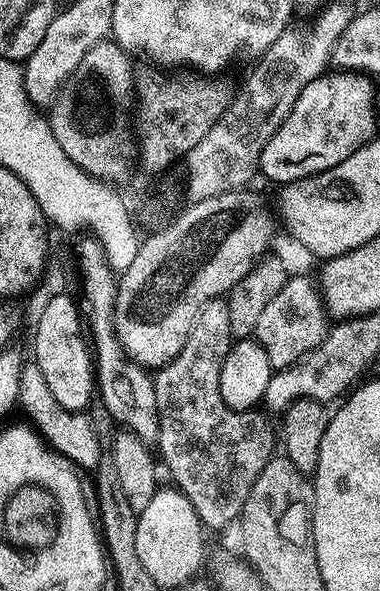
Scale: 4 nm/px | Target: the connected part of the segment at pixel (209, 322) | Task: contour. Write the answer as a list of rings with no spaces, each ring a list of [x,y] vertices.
[[[225,297],[207,299],[203,303],[203,307],[199,307],[199,315],[195,315],[195,323],[187,335],[187,343],[183,343],[183,351],[179,351],[179,355],[175,355],[175,359],[171,359],[166,365],[156,370],[153,377],[155,403],[159,407],[159,435],[155,442],[156,446],[161,447],[161,455],[165,459],[165,465],[169,468],[170,475],[173,476],[172,484],[180,489],[183,495],[187,495],[187,499],[191,499],[195,511],[201,517],[202,526],[208,527],[210,530],[212,530],[211,528],[221,529],[224,525],[231,524],[232,521],[234,524],[240,518],[243,503],[247,503],[247,495],[251,491],[251,487],[255,483],[259,471],[263,471],[263,467],[275,453],[275,449],[273,449],[273,441],[275,445],[274,430],[273,433],[269,430],[268,423],[257,414],[257,411],[242,411],[227,407],[227,403],[223,403],[223,397],[219,395],[219,371],[223,367],[223,359],[227,359],[229,347],[233,344],[234,340],[235,338],[231,331],[231,313],[229,311],[228,300]]]

